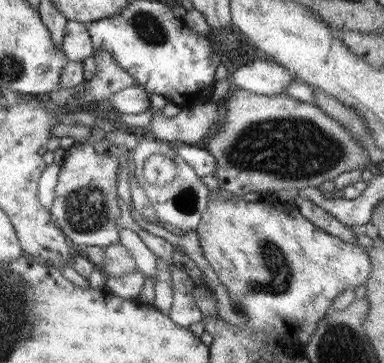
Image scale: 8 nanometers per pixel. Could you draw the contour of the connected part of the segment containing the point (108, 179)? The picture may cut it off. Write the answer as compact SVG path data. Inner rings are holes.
M93 139L85 144L79 143L72 149L65 151L63 163L58 172L58 184L55 190L55 200L53 201L50 212L54 216L61 230L75 244L75 250L80 250L85 246L106 247L119 243L119 227L117 221L120 219L120 208L117 204L118 180L116 175L119 158L110 154L100 156L93 148Z

